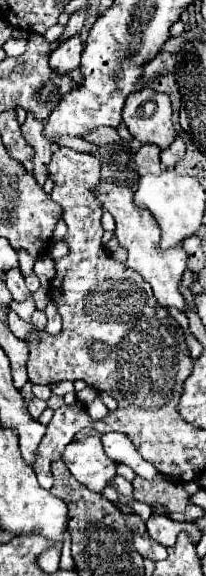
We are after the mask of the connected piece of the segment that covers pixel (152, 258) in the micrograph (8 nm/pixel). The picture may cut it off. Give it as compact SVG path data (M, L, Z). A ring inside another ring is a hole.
M104 163L102 169L110 169L112 176L101 176L99 186L95 188L95 196L99 198L99 202L103 204L103 208L107 208L113 218L115 218L115 236L119 240L119 244L127 250L127 266L131 270L137 270L145 282L151 284L153 294L157 298L157 302L163 308L177 308L181 312L185 312L185 300L179 292L179 284L181 284L181 274L187 268L187 254L181 246L169 248L169 250L159 250L159 226L157 222L147 214L147 210L139 210L133 206L133 194L135 188L138 188L139 175L134 167L126 165L124 169L116 169L115 165Z

